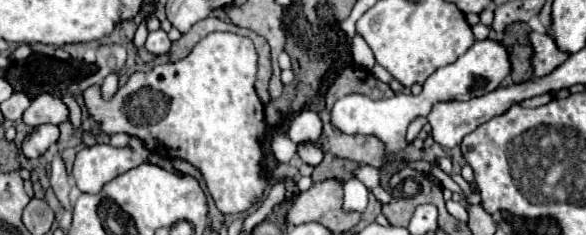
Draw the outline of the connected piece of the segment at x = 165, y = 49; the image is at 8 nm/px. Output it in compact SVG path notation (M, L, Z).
M157 29L157 31L151 31L147 41L145 41L145 47L155 53L155 55L161 55L161 53L169 53L169 47L171 47L171 41L167 37L167 33L163 29Z

